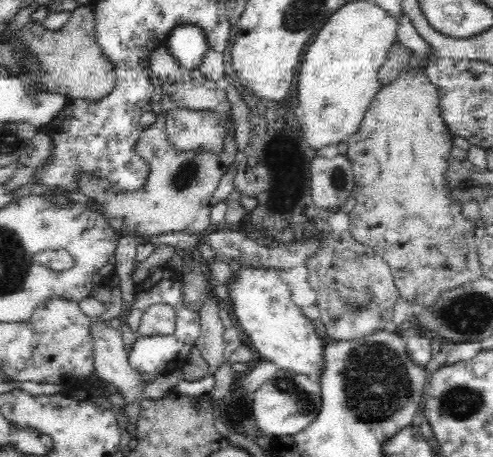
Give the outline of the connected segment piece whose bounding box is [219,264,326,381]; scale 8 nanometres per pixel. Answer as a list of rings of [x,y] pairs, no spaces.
[[[230,264],[232,269],[232,273],[234,273],[234,276],[232,276],[232,280],[230,280],[230,284],[226,285],[226,292],[228,293],[228,298],[222,300],[219,299],[219,301],[222,303],[222,305],[231,312],[231,316],[233,317],[233,320],[235,321],[235,324],[237,326],[240,326],[242,330],[244,331],[244,334],[248,336],[250,339],[250,344],[256,348],[256,355],[259,358],[262,359],[268,359],[274,361],[276,363],[277,368],[280,369],[286,369],[291,370],[299,375],[310,375],[310,379],[313,381],[318,381],[321,376],[321,368],[324,367],[325,360],[322,360],[322,357],[324,356],[324,350],[325,347],[325,339],[318,338],[316,336],[316,332],[314,331],[314,326],[312,326],[311,321],[304,315],[303,311],[292,301],[292,292],[290,291],[290,288],[288,287],[288,284],[281,278],[281,270],[277,270],[276,268],[242,268],[241,266],[236,266],[234,264]]]

